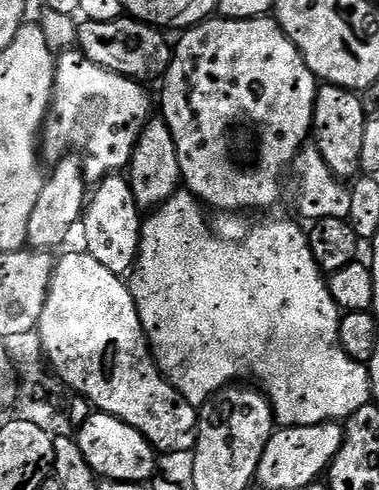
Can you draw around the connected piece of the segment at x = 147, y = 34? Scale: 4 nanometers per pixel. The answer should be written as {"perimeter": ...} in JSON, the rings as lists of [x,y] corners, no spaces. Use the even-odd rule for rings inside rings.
{"perimeter":[[[127,16],[112,20],[110,23],[94,23],[83,20],[77,26],[77,48],[92,63],[106,67],[124,77],[144,79],[151,74],[161,76],[172,61],[171,44],[155,26],[145,24]]]}

